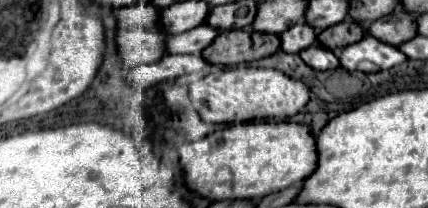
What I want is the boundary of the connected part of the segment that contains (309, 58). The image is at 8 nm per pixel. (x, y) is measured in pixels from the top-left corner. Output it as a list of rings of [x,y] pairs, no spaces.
[[[313,44],[309,48],[305,48],[301,54],[303,62],[315,70],[331,70],[331,68],[339,68],[339,58],[329,50],[323,48],[321,44]]]

